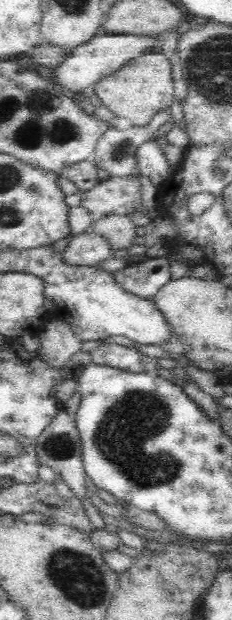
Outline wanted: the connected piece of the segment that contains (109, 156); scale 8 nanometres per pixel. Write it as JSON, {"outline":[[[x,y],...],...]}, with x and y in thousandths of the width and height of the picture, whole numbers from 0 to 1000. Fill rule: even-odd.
{"outline":[[[733,173],[681,177],[647,197],[603,205],[560,205],[513,210],[474,205],[440,216],[418,229],[397,256],[414,268],[435,268],[478,284],[534,284],[591,274],[586,239],[655,223],[672,211],[741,190]]]}

